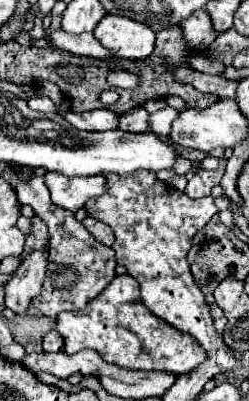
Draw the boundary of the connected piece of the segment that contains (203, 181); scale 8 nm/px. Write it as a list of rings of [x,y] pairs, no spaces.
[[[219,167],[219,169],[215,169],[215,171],[199,169],[199,171],[195,173],[195,177],[187,183],[187,189],[185,189],[187,197],[191,197],[191,199],[201,199],[201,197],[209,195],[211,189],[219,185],[223,173],[225,173],[225,167]]]

